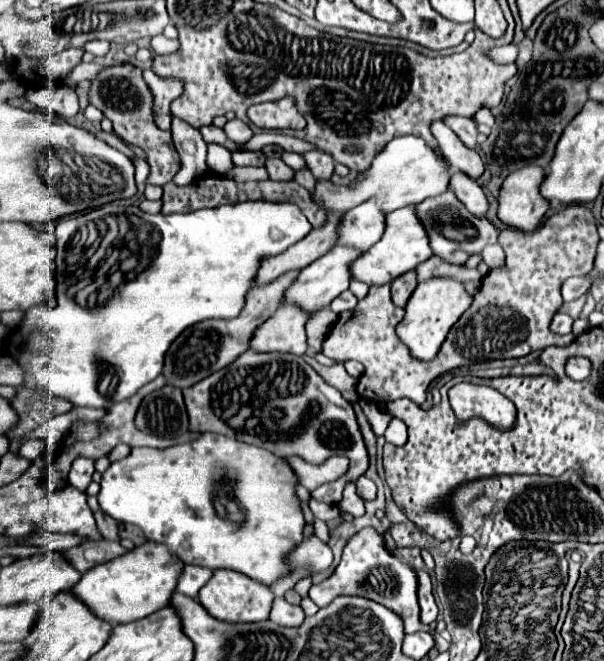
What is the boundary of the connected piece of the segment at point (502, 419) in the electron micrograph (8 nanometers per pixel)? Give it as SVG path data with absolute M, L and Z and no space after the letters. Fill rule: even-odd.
M457 383L449 391L449 401L459 421L481 417L499 429L511 429L515 423L515 405L511 405L511 401L497 389L487 385Z

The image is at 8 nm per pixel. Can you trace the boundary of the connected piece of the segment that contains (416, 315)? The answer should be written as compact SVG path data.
M451 277L421 281L405 307L405 311L407 311L405 319L397 327L397 333L399 333L401 341L409 347L411 355L417 359L423 359L423 361L435 359L445 335L449 333L453 323L457 323L461 313L469 309L471 301L473 301L473 297L465 291L463 283L459 283Z

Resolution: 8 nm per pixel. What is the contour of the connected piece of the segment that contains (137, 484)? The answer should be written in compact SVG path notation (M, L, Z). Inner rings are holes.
M203 433L199 439L191 443L181 443L167 449L137 447L131 451L129 457L111 463L111 467L103 473L97 501L107 515L117 519L119 523L131 523L141 527L147 539L165 543L187 565L199 565L209 569L233 569L257 583L271 587L277 579L291 575L291 563L285 559L303 539L301 531L305 519L299 507L299 499L295 495L295 483L297 479L293 471L287 467L283 459L275 457L273 453L229 439L225 435Z

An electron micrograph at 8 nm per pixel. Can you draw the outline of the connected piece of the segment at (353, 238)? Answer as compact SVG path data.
M365 201L347 211L347 215L343 215L337 229L339 233L337 243L351 245L359 251L367 251L381 239L383 229L385 229L385 213L377 207L375 201Z

